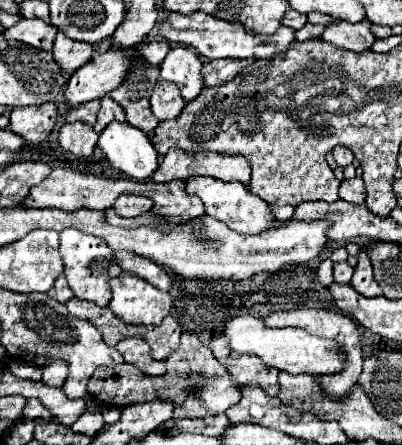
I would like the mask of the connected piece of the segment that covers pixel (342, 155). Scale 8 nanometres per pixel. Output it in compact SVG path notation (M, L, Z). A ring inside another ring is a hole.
M345 146L333 148L333 158L335 158L337 166L341 166L341 168L345 168L345 166L349 166L349 164L353 162L353 154L351 154L351 150L345 148Z

